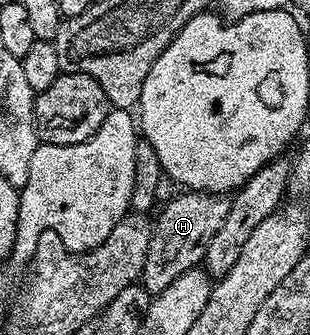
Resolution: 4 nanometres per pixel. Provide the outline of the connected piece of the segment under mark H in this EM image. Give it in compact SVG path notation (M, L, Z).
M184 190L179 194L181 196L174 197L160 213L158 213L159 211L155 213L157 216L152 224L150 246L146 250L146 262L140 275L142 285L149 294L166 290L166 286L170 286L170 282L174 282L174 278L186 274L186 270L197 267L203 261L204 251L210 238L214 238L214 234L218 234L218 226L222 226L222 222L226 222L226 214L230 214L232 202L227 195L193 192L191 190Z

